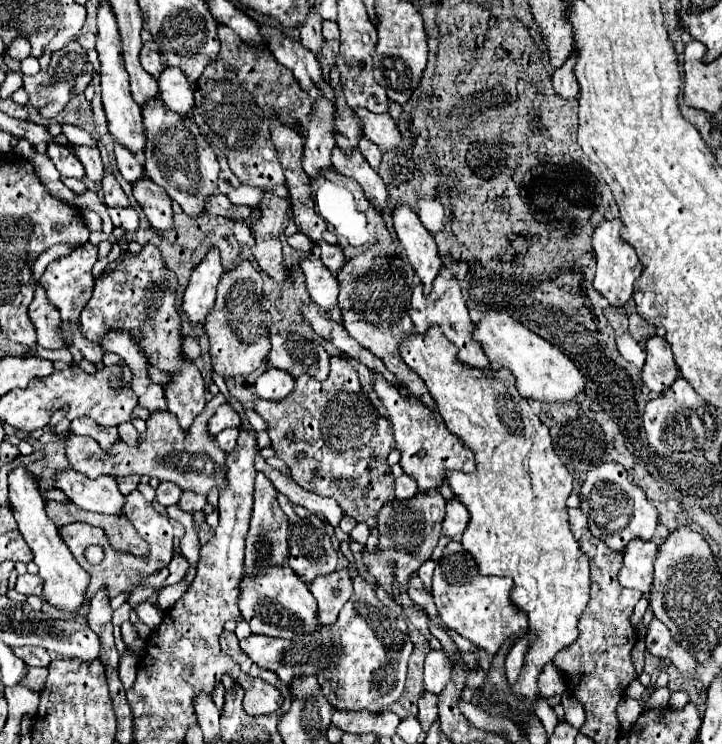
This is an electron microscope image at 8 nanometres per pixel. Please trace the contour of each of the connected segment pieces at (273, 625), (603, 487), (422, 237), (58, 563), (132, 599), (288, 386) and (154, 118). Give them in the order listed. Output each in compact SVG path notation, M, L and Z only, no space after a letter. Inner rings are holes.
M270 565L270 569L264 569L264 573L246 573L240 581L238 609L242 613L242 619L250 625L252 633L256 635L292 639L302 633L312 633L320 625L316 621L314 595L288 565Z
M600 463L590 467L588 477L582 485L580 497L582 497L580 509L582 513L588 513L590 533L602 539L610 549L616 549L618 553L622 553L628 541L632 539L650 541L654 537L658 527L658 509L646 499L644 491L628 479L628 473L620 463ZM606 525L624 525L624 529L616 533L608 533Z
M396 205L394 229L410 265L422 281L422 287L426 289L426 293L430 293L434 277L438 277L442 269L442 259L438 255L434 237L424 229L418 215L406 205Z
M16 467L8 475L8 487L10 487L10 503L12 503L14 519L18 523L18 529L22 533L24 541L30 545L30 549L34 553L34 563L40 569L38 575L44 579L42 599L60 611L66 611L66 613L78 611L82 605L88 603L86 589L88 589L90 575L74 561L74 555L70 553L68 545L62 541L58 527L48 519L48 515L44 511L44 499L38 491L34 477L24 467Z
M139 587L134 590L134 593L128 597L128 605L138 605L142 601L146 601L150 596L152 596L159 588L156 587Z
M270 367L256 379L256 395L268 401L282 401L294 391L294 379L286 371Z
M160 99L148 101L142 109L144 125L146 125L146 173L148 177L164 187L164 191L174 199L186 215L200 217L206 213L206 199L210 199L218 191L218 173L220 165L212 147L202 139L198 125L190 117L182 117L176 111L166 109Z

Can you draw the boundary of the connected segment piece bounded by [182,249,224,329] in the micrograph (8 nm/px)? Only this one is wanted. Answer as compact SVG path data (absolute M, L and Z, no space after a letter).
M210 249L204 261L198 267L194 267L190 283L182 297L182 311L194 329L200 327L208 317L208 313L214 309L216 285L222 273L224 269L220 265L218 249Z

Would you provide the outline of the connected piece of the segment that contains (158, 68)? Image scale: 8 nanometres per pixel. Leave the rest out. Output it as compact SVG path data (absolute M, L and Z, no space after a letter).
M142 47L142 51L140 51L140 63L142 63L142 67L144 67L152 77L158 77L158 73L162 73L162 69L164 69L162 55L160 55L158 51L148 49L148 47Z

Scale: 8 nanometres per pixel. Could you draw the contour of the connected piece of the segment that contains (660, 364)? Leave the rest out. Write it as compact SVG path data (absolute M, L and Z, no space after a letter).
M650 337L646 341L646 363L642 367L642 381L646 387L662 395L678 379L678 367L674 363L670 345L662 337Z

